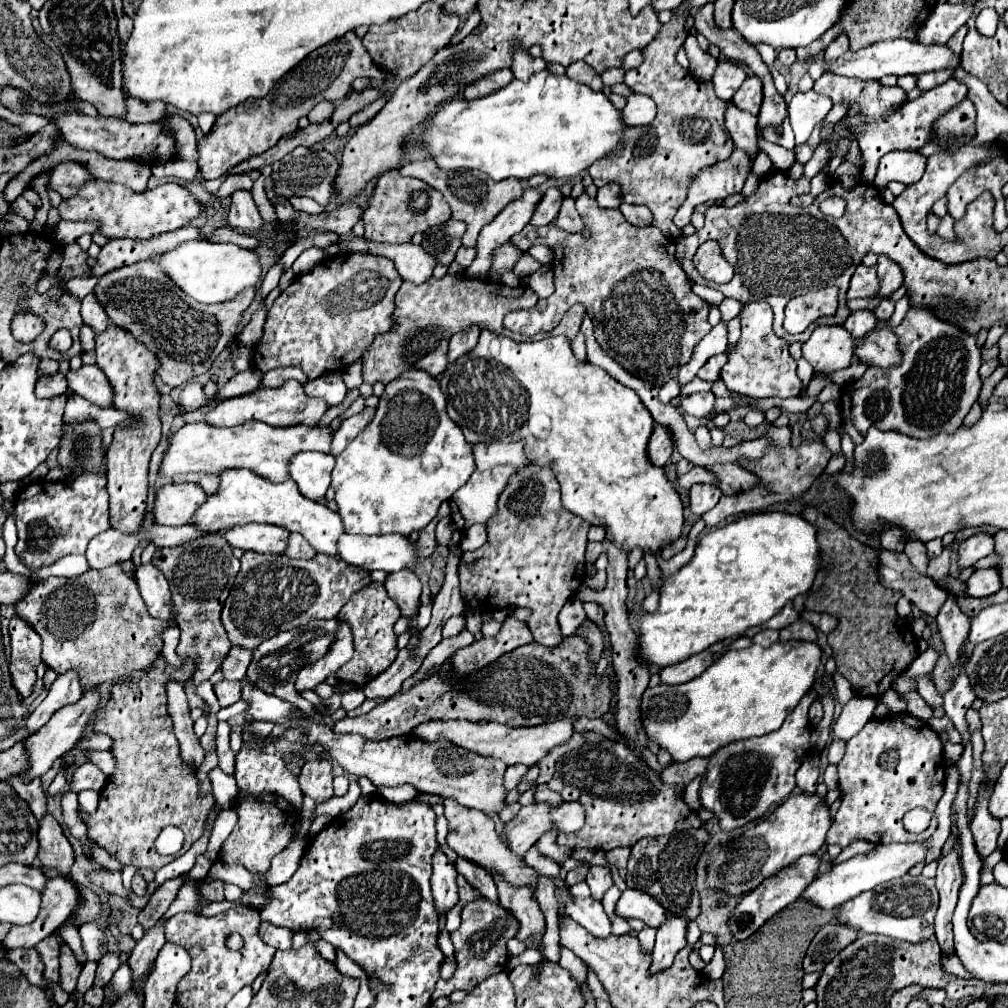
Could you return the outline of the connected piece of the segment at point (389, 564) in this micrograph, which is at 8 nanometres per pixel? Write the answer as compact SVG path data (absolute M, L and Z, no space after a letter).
M342 533L338 541L338 559L362 567L366 571L382 569L386 573L394 573L410 567L416 555L416 543L410 543L408 537L400 535L348 535Z

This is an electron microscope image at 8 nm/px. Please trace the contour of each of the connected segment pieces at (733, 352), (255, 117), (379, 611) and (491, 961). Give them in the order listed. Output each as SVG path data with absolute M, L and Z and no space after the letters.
M764 301L742 307L742 335L740 341L728 349L728 361L722 367L722 381L728 391L740 397L796 397L802 381L796 375L796 361L788 353L788 341L776 337L772 331L772 307Z
M348 31L344 37L322 45L302 59L294 69L290 69L276 87L262 99L248 99L242 105L226 109L216 117L216 123L208 135L204 135L198 145L198 173L202 179L216 179L226 175L238 163L268 151L272 145L298 129L298 119L308 115L314 105L320 101L344 99L350 91L350 85L356 77L368 77L384 81L390 73L376 69L372 57L364 49L362 41L354 31Z
M368 583L368 587L356 591L350 597L350 601L342 607L338 617L342 617L354 631L354 657L346 665L342 665L340 671L336 671L336 677L342 683L350 683L356 689L362 689L368 681L384 673L398 655L396 647L398 635L394 633L394 623L400 617L400 609L388 597L384 583Z
M478 899L474 903L468 903L462 909L462 925L450 935L454 943L454 957L458 963L452 979L444 981L444 985L450 987L450 993L456 989L470 991L480 981L488 979L492 971L498 973L505 969L510 957L506 949L506 941L510 939L510 935L516 935L516 929L518 929L516 919L500 905L488 899Z

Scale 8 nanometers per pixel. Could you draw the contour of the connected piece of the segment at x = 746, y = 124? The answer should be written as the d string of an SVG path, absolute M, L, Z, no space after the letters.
M728 103L728 111L724 113L724 125L730 131L734 145L748 151L754 157L758 151L756 117L752 113L740 111L734 103Z

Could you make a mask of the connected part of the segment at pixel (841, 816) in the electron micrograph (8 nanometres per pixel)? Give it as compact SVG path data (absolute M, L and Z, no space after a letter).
M898 713L888 719L872 719L864 729L846 743L846 755L838 763L840 773L840 809L834 815L834 823L828 831L826 843L846 847L848 843L862 839L874 845L884 843L914 843L920 835L932 835L936 829L936 817L922 833L910 833L902 825L906 811L922 807L934 811L944 793L944 761L942 741L928 723L912 717L910 713Z

